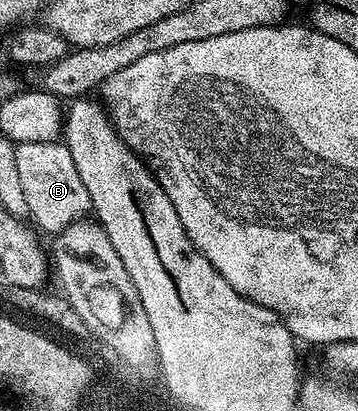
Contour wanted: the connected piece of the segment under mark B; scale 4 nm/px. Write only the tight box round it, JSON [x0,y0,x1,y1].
[16,142,91,234]

